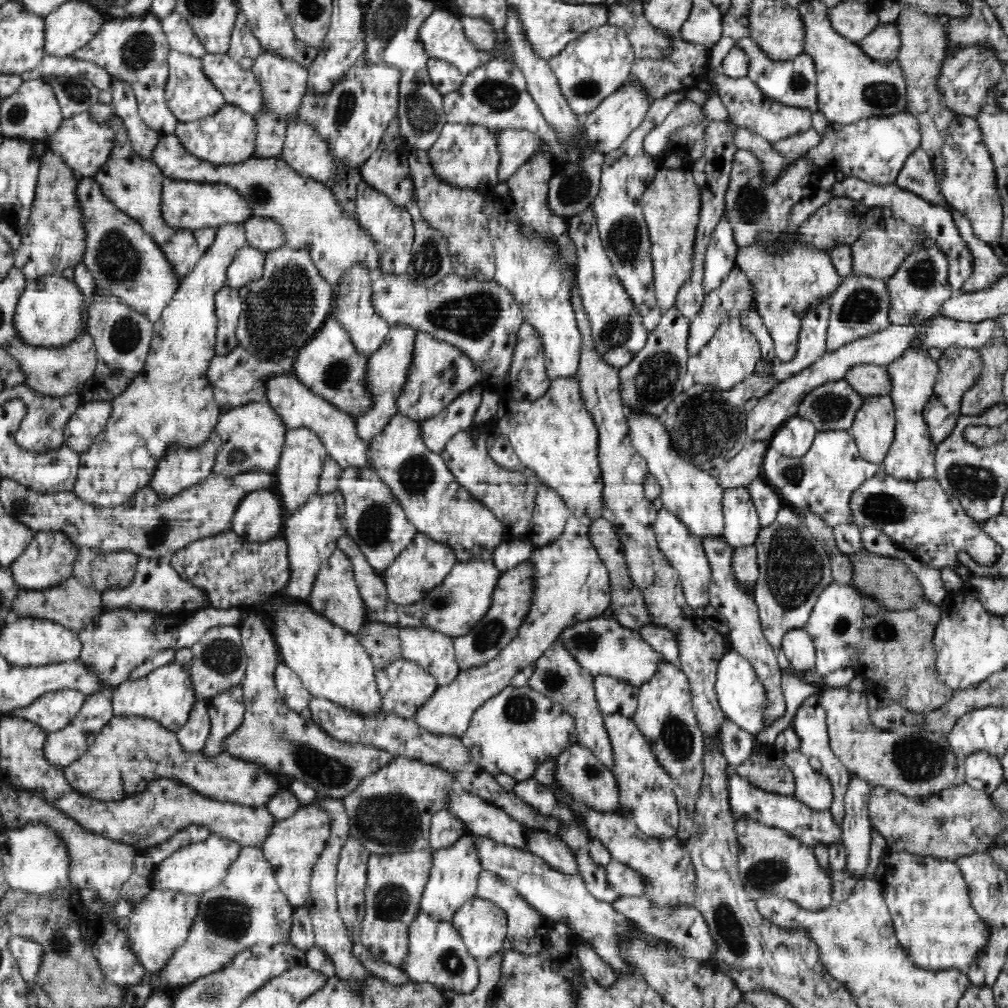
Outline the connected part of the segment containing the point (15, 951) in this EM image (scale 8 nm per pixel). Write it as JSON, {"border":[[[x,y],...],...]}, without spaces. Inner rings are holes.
{"border":[[[12,935],[9,943],[11,955],[17,962],[19,974],[26,982],[33,984],[33,980],[39,971],[40,958],[42,956],[41,946],[26,937]]]}

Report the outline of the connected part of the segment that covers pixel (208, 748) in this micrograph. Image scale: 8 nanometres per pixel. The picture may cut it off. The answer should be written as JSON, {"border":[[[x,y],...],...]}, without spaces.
{"border":[[[240,684],[221,692],[209,700],[208,716],[210,717],[210,734],[202,748],[202,755],[208,757],[223,752],[223,740],[233,733],[245,713],[243,692]]]}

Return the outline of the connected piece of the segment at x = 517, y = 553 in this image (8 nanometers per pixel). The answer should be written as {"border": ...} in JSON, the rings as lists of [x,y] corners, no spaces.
{"border":[[[510,537],[501,542],[493,552],[492,561],[501,572],[516,568],[518,564],[528,561],[536,546],[521,537]]]}

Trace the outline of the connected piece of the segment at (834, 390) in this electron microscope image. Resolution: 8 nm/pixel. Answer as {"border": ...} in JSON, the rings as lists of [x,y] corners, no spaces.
{"border":[[[845,379],[827,382],[803,396],[797,415],[812,421],[818,431],[849,431],[863,398]]]}

